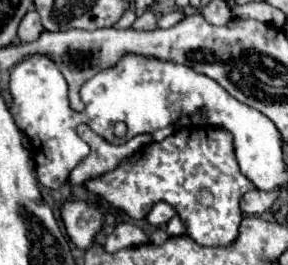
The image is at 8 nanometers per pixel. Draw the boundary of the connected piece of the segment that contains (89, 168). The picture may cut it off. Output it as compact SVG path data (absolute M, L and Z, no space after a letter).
M83 123L77 127L77 133L91 145L91 155L71 173L71 177L69 177L71 185L83 185L91 179L97 179L97 177L117 169L123 159L131 157L133 153L143 149L145 143L151 141L151 135L137 135L123 145L111 145L111 143L105 143L101 137L97 137Z

